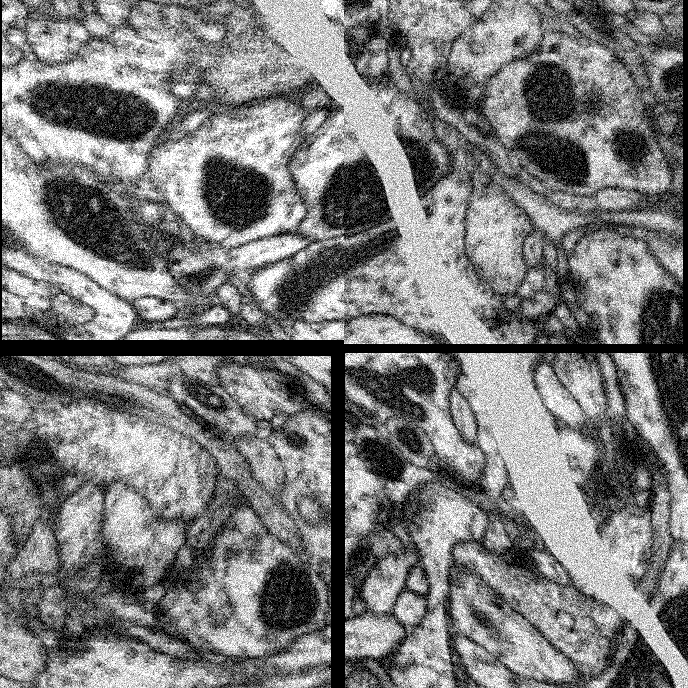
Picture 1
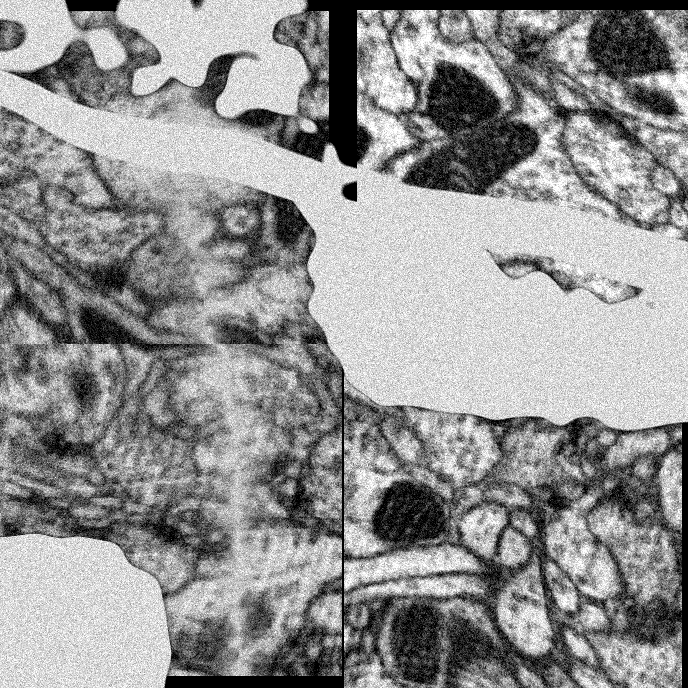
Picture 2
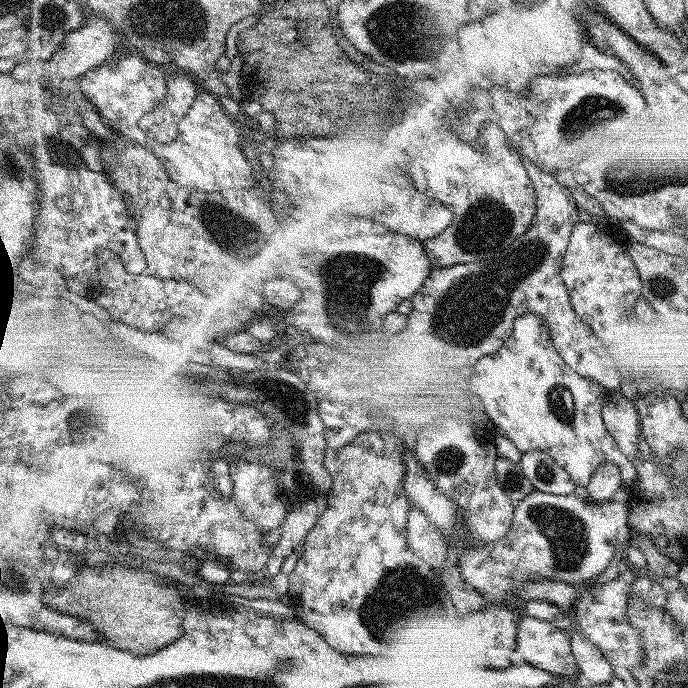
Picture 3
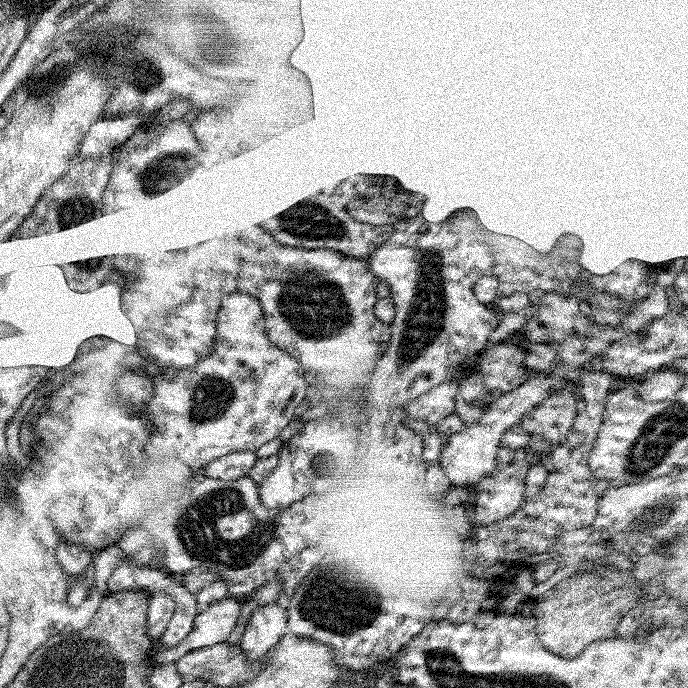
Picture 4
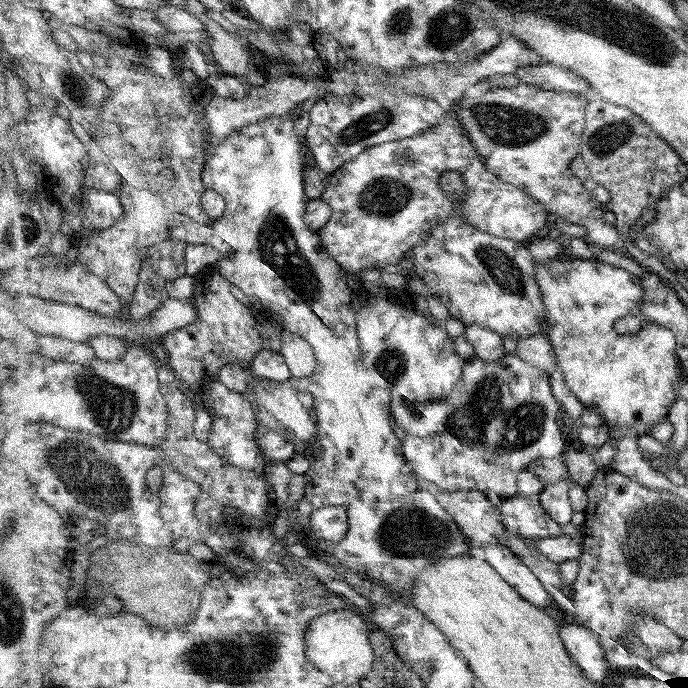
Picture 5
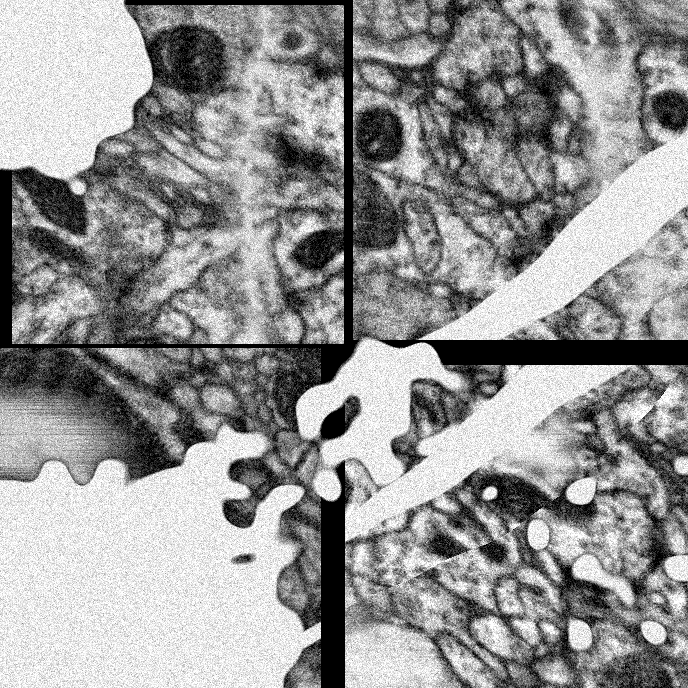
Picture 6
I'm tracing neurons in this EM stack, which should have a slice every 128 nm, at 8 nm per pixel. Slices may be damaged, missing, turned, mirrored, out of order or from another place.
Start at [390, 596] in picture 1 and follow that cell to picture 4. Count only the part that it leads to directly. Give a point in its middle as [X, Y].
[266, 625]

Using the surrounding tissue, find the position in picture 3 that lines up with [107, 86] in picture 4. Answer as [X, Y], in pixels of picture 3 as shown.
[651, 197]

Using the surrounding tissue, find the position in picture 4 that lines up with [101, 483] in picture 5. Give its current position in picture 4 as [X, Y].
[642, 520]

